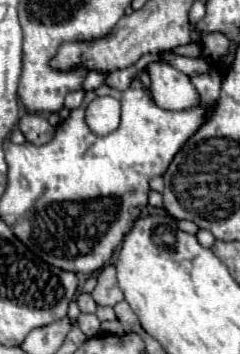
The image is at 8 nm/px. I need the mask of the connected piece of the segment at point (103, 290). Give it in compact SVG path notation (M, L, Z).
M106 265L98 275L98 285L92 291L92 297L98 305L116 305L124 301L124 295L116 283L116 267Z

